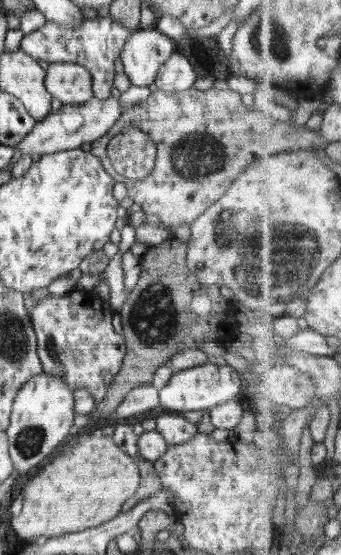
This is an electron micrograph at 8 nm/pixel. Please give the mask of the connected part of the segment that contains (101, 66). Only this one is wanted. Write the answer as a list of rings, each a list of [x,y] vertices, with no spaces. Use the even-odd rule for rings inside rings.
[[[111,16],[83,18],[75,27],[46,21],[40,29],[23,36],[21,49],[33,59],[41,59],[48,63],[76,63],[85,67],[91,73],[94,96],[107,99],[111,96],[111,87],[115,79],[115,59],[121,55],[121,49],[132,32]]]

